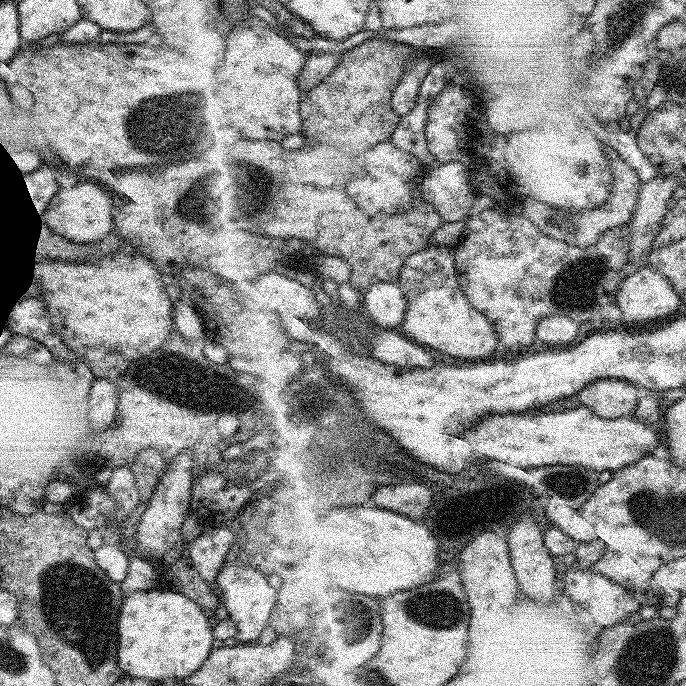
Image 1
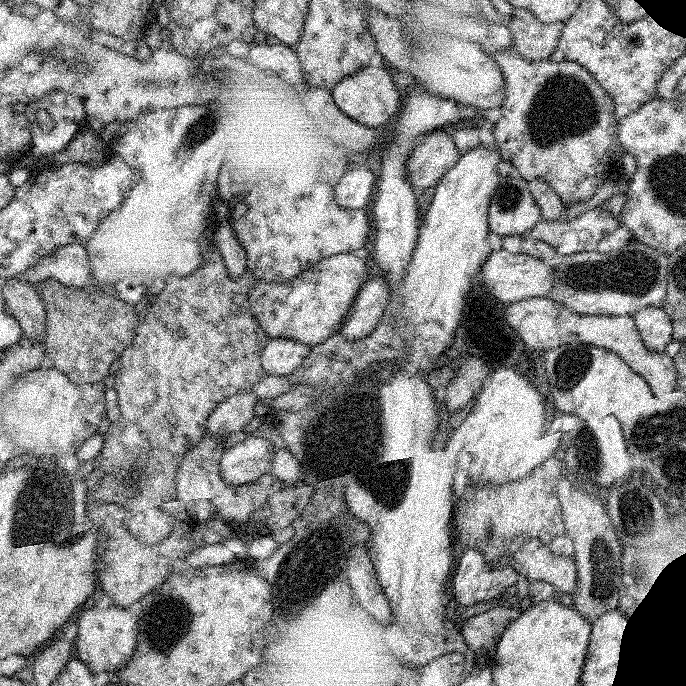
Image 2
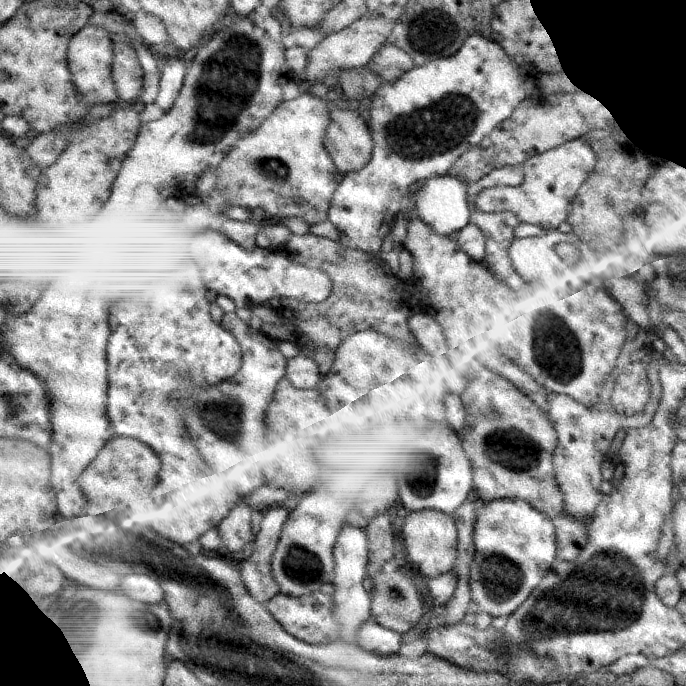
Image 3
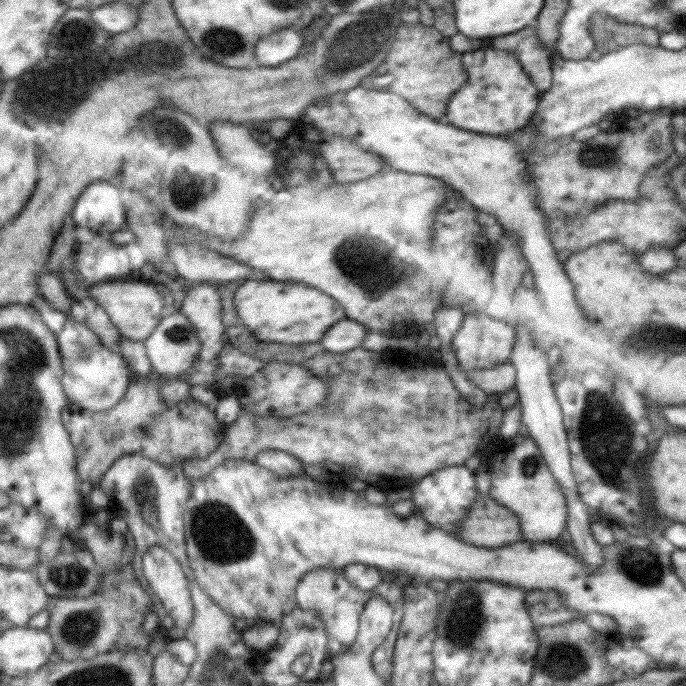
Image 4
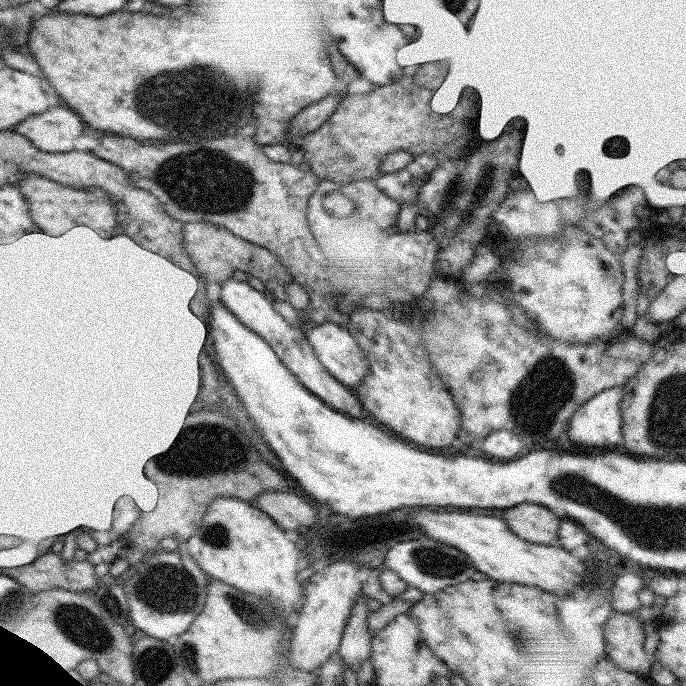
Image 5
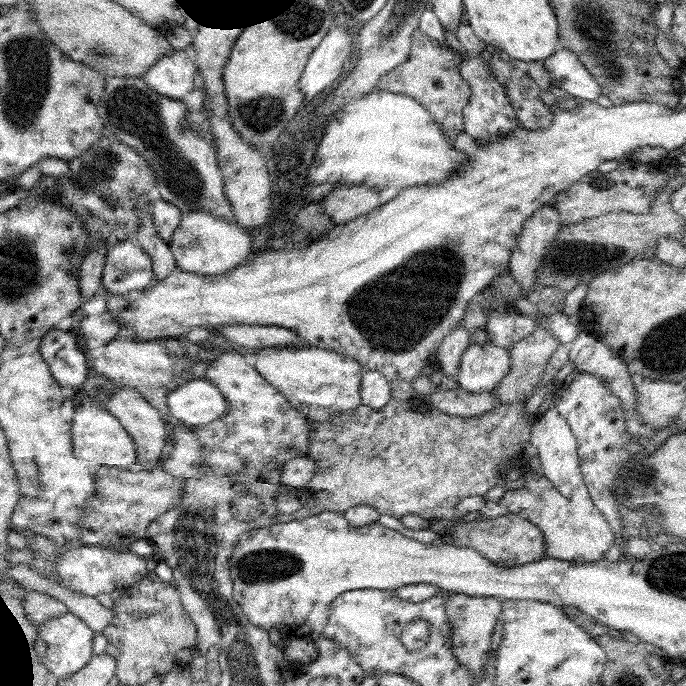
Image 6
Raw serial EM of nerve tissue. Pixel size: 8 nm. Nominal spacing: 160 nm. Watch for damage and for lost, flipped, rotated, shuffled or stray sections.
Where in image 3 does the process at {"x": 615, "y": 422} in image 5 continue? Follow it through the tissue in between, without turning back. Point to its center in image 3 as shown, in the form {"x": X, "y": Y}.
{"x": 514, "y": 546}

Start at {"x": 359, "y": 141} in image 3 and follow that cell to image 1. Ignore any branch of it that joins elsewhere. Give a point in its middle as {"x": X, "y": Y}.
{"x": 349, "y": 109}

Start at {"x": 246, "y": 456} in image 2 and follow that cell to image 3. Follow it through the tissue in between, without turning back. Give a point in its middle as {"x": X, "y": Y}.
{"x": 251, "y": 278}

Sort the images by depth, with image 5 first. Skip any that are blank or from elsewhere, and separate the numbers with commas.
5, 1, 2, 6, 4, 3

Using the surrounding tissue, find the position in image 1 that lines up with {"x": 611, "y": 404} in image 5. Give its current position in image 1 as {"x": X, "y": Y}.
{"x": 656, "y": 267}

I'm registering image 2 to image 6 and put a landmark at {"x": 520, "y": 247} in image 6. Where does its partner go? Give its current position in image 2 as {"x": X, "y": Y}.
{"x": 345, "y": 537}

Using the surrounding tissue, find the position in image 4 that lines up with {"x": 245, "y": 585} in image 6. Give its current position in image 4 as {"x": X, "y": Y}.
{"x": 204, "y": 550}

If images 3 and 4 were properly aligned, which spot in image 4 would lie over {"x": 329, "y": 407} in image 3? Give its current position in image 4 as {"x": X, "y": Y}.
{"x": 288, "y": 339}

